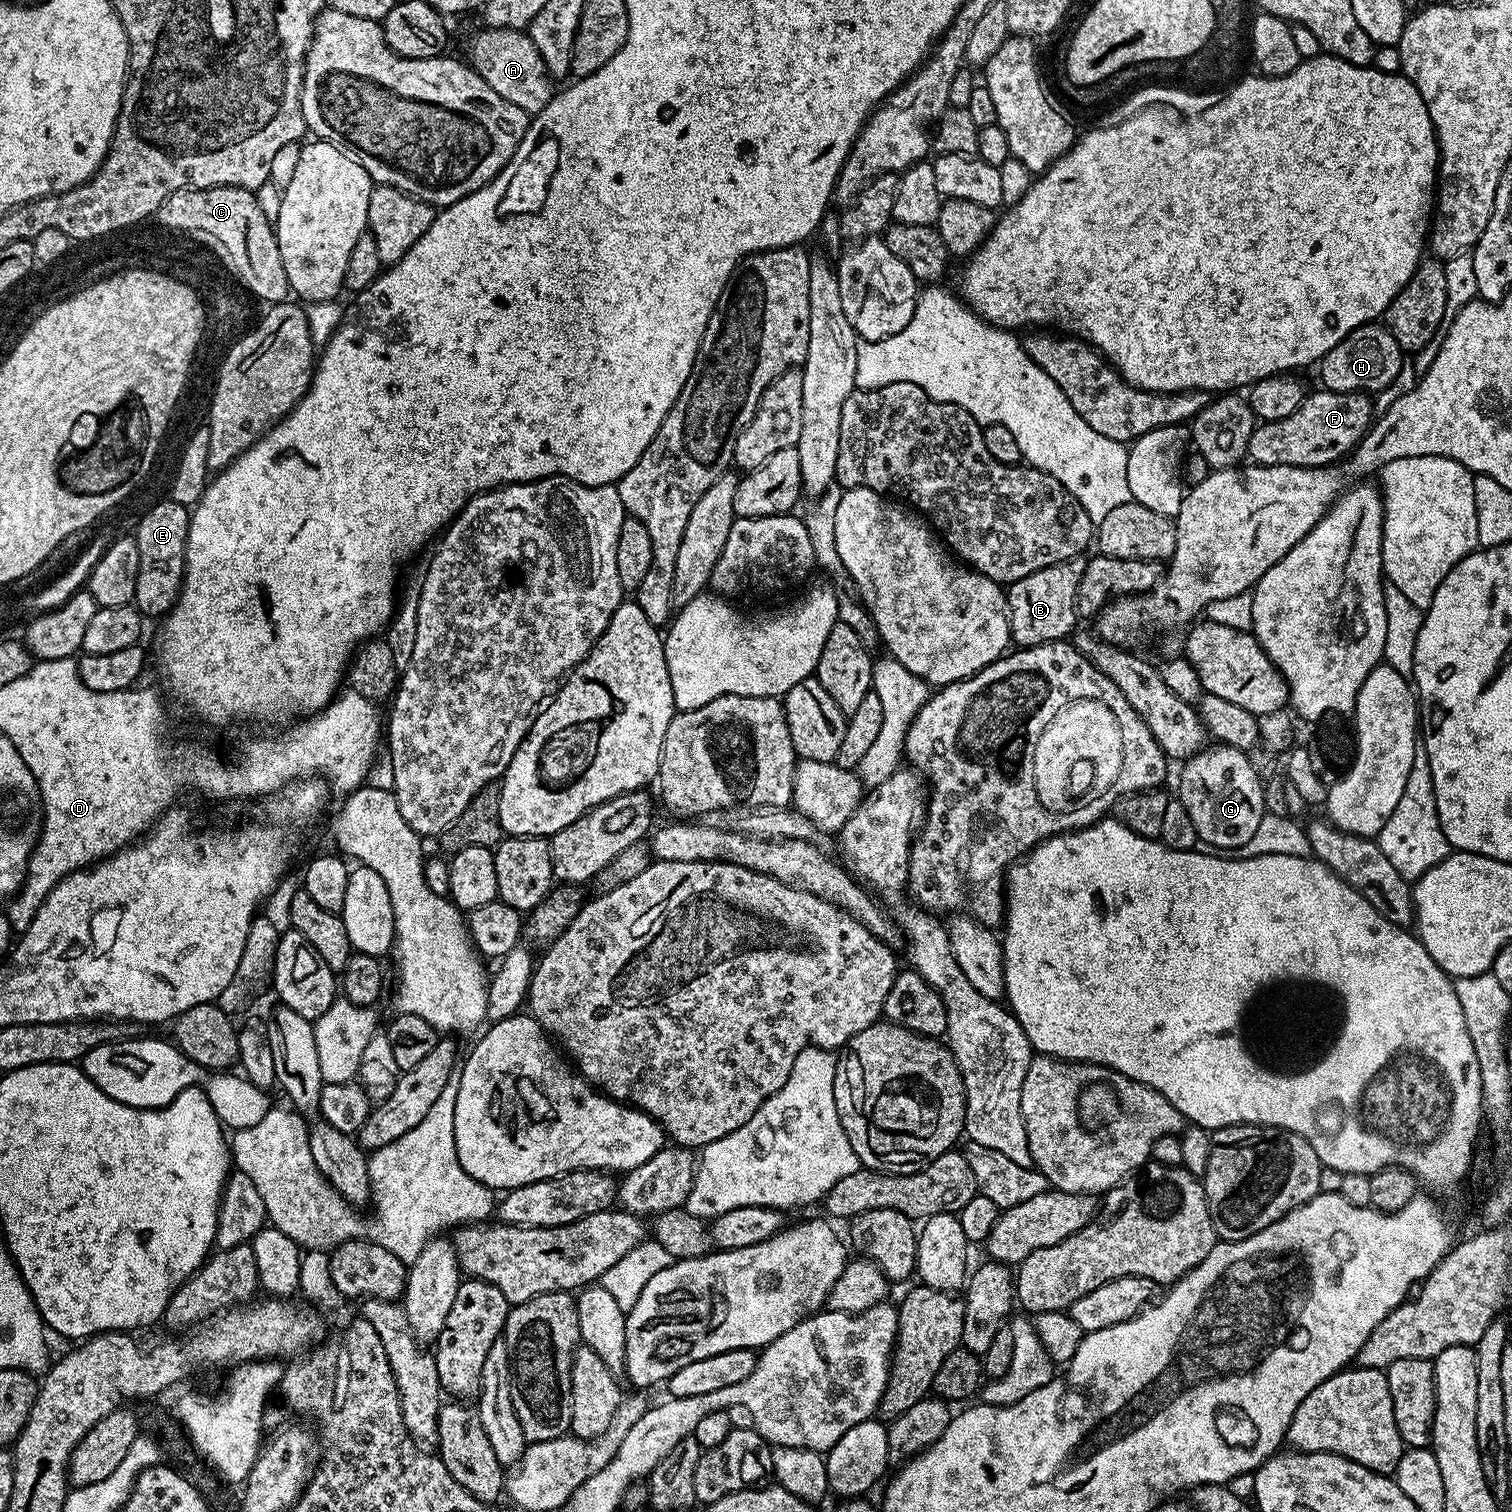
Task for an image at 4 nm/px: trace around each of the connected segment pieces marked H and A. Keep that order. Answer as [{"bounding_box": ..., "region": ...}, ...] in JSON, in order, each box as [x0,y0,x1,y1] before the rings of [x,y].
[{"bounding_box":[1318,322,1406,394],"region":[[[1369,322],[1358,326],[1334,350],[1330,350],[1318,362],[1320,380],[1329,392],[1363,392],[1377,394],[1383,388],[1388,388],[1400,376],[1400,371],[1406,368],[1406,356],[1401,352],[1394,334],[1380,322]]]},{"bounding_box":[468,26,554,116],"region":[[[487,26],[481,29],[468,44],[470,66],[488,83],[490,90],[498,93],[498,98],[505,98],[530,116],[541,112],[554,95],[554,84],[527,31]]]}]

